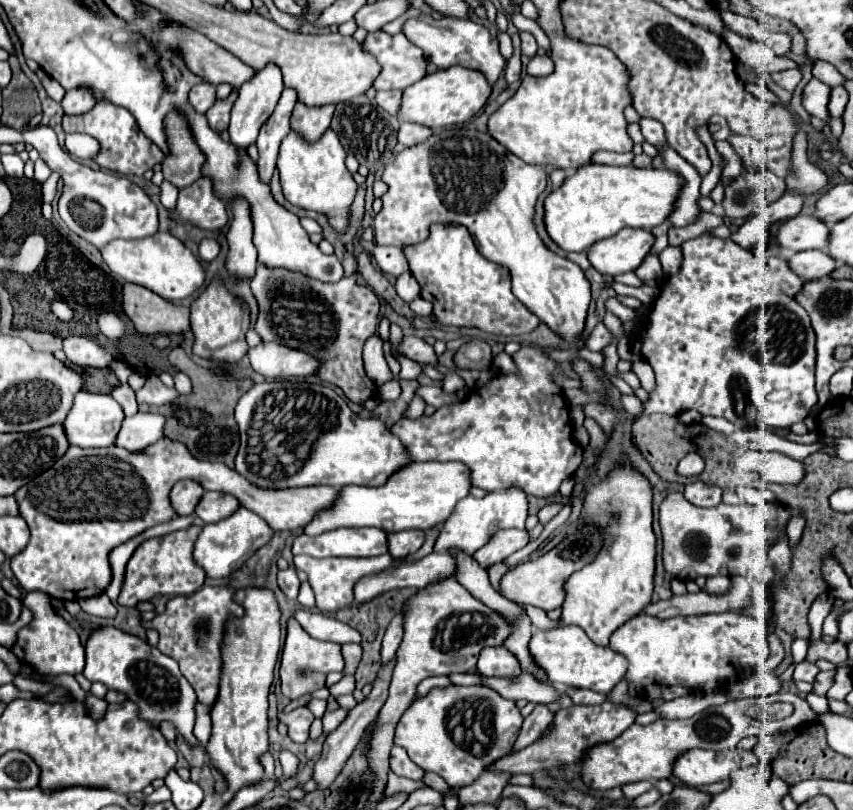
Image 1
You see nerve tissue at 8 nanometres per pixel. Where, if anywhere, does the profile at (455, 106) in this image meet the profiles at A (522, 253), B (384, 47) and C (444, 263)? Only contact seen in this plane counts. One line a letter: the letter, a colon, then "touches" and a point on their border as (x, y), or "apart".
A: touches (449, 126)
B: touches (414, 81)
C: apart

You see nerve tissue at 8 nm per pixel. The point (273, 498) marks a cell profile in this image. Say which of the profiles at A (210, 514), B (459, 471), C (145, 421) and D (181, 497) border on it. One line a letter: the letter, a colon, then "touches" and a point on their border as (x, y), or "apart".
A: touches (225, 493)
B: touches (323, 508)
C: touches (137, 451)
D: touches (175, 484)

